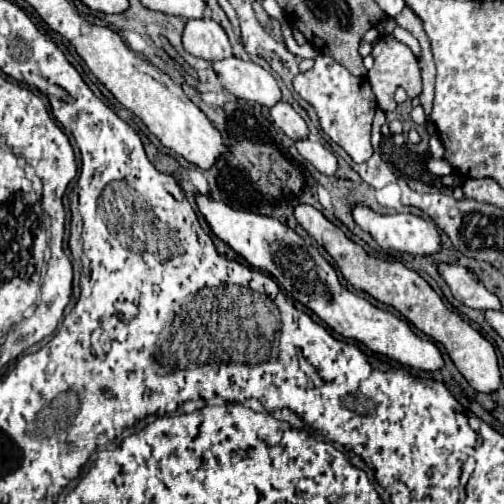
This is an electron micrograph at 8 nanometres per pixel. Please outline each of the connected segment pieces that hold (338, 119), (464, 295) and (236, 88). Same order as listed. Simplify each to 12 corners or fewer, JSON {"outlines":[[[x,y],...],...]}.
{"outlines":[[[326,54],[294,78],[322,132],[354,162],[372,156],[366,78]],[[438,264],[452,296],[476,310],[500,310],[500,300],[458,264]],[[236,56],[212,62],[236,98],[274,106],[282,98],[270,72]]]}

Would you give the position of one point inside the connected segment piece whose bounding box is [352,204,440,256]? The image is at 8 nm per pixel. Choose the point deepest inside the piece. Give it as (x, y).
(404, 232)

